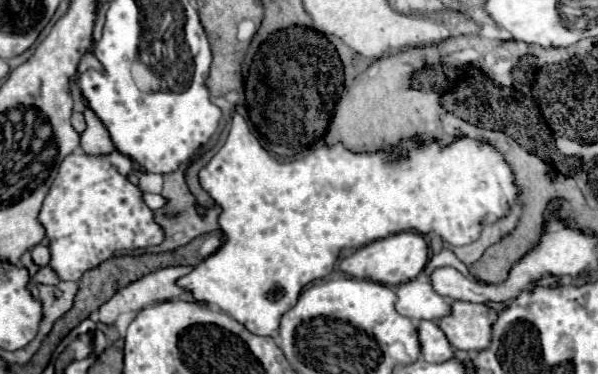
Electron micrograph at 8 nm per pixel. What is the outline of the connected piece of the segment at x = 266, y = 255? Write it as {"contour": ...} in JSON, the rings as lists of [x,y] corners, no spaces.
{"contour":[[[239,113],[233,115],[225,145],[201,169],[199,181],[221,207],[219,227],[225,241],[213,255],[193,267],[191,273],[177,279],[177,285],[189,291],[197,303],[217,305],[251,333],[273,339],[279,335],[279,317],[295,305],[305,285],[331,275],[343,249],[359,249],[401,231],[435,233],[449,245],[469,245],[479,239],[481,223],[489,215],[503,219],[519,203],[519,185],[513,167],[485,139],[459,135],[443,145],[435,139],[427,143],[421,137],[405,137],[389,151],[377,149],[369,153],[353,153],[343,143],[321,143],[303,159],[285,163],[267,151],[248,120]]]}

